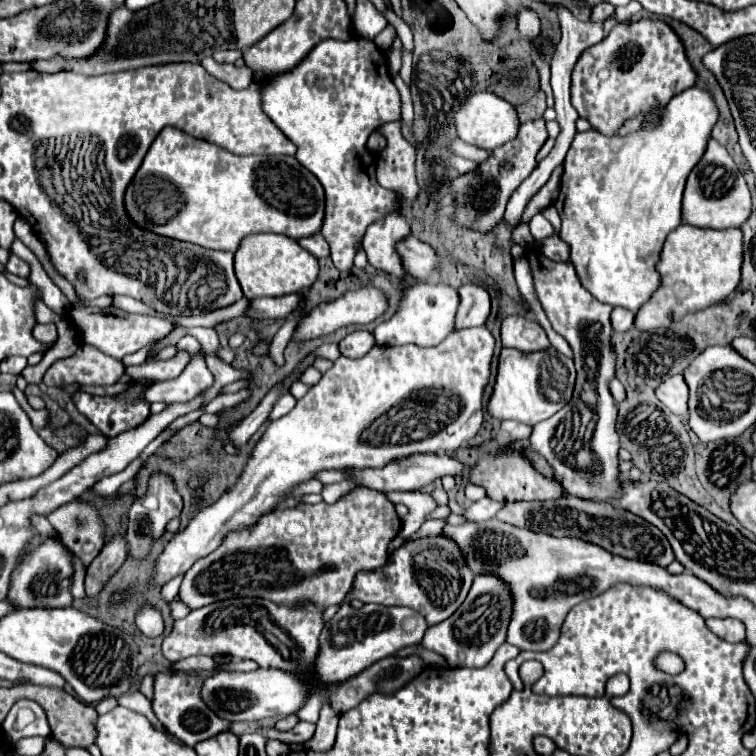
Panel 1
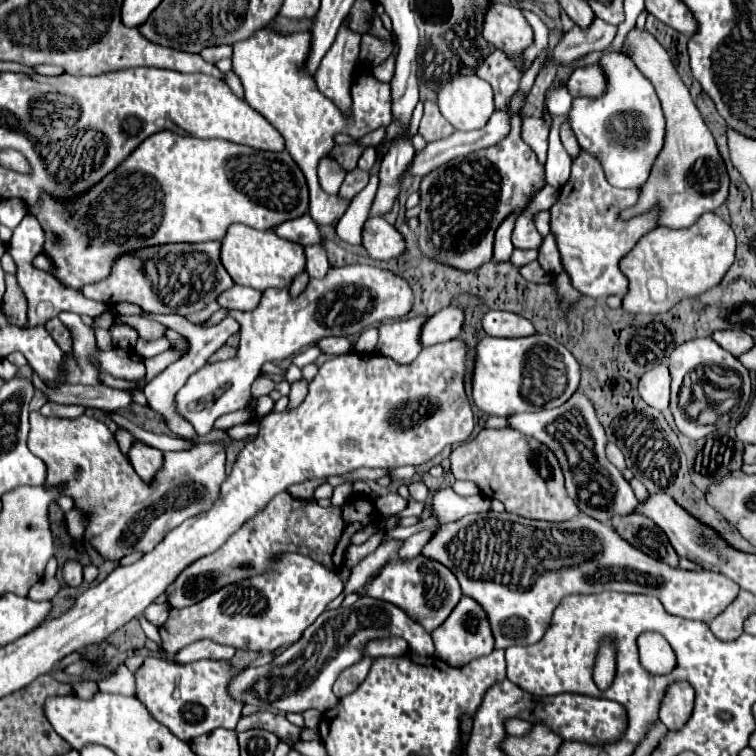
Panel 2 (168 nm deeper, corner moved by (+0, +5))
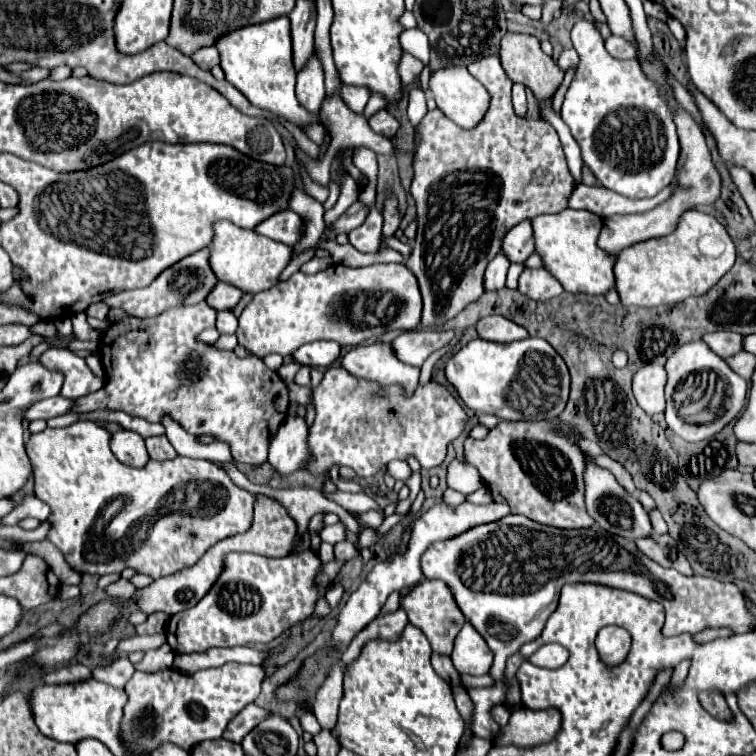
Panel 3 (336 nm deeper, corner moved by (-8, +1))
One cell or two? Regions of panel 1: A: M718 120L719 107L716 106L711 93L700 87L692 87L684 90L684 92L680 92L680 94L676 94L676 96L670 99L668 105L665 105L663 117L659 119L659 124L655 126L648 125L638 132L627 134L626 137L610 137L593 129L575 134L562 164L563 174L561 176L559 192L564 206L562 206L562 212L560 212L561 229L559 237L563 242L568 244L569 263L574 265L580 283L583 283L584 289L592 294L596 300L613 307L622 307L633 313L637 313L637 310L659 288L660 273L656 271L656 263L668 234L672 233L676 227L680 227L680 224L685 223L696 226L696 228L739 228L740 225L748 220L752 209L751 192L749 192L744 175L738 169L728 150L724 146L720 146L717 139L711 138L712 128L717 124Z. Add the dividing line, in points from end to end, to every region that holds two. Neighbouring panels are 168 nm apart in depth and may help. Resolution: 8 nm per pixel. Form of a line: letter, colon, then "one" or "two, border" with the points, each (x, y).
A: two, border (710, 136), (703, 154), (689, 171), (685, 180), (680, 206), (683, 222)

